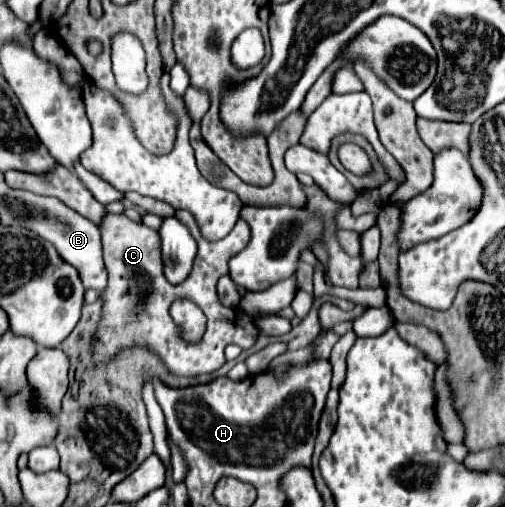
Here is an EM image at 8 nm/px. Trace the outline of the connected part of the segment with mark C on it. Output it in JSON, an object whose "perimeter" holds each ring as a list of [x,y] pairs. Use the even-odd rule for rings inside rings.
{"perimeter":[[[177,211],[175,217],[183,221],[191,235],[195,237],[199,245],[199,253],[195,257],[195,265],[191,275],[181,285],[171,285],[161,271],[161,239],[159,233],[149,229],[147,225],[133,223],[125,215],[113,215],[109,213],[101,225],[101,241],[103,241],[103,259],[109,271],[109,285],[103,291],[101,299],[105,303],[103,321],[99,327],[99,335],[95,339],[95,359],[105,361],[119,353],[119,349],[127,345],[145,345],[151,351],[155,351],[171,373],[175,375],[203,375],[213,373],[225,363],[225,347],[235,343],[241,349],[251,349],[259,337],[259,331],[255,327],[255,319],[251,315],[245,315],[245,311],[223,307],[217,299],[215,285],[221,275],[229,271],[227,263],[233,255],[237,255],[241,249],[249,243],[249,225],[239,219],[231,233],[219,241],[207,241],[193,215],[189,211]],[[179,299],[191,299],[201,307],[201,311],[207,315],[207,331],[199,339],[199,343],[187,343],[183,341],[179,325],[169,315],[169,305]]]}

